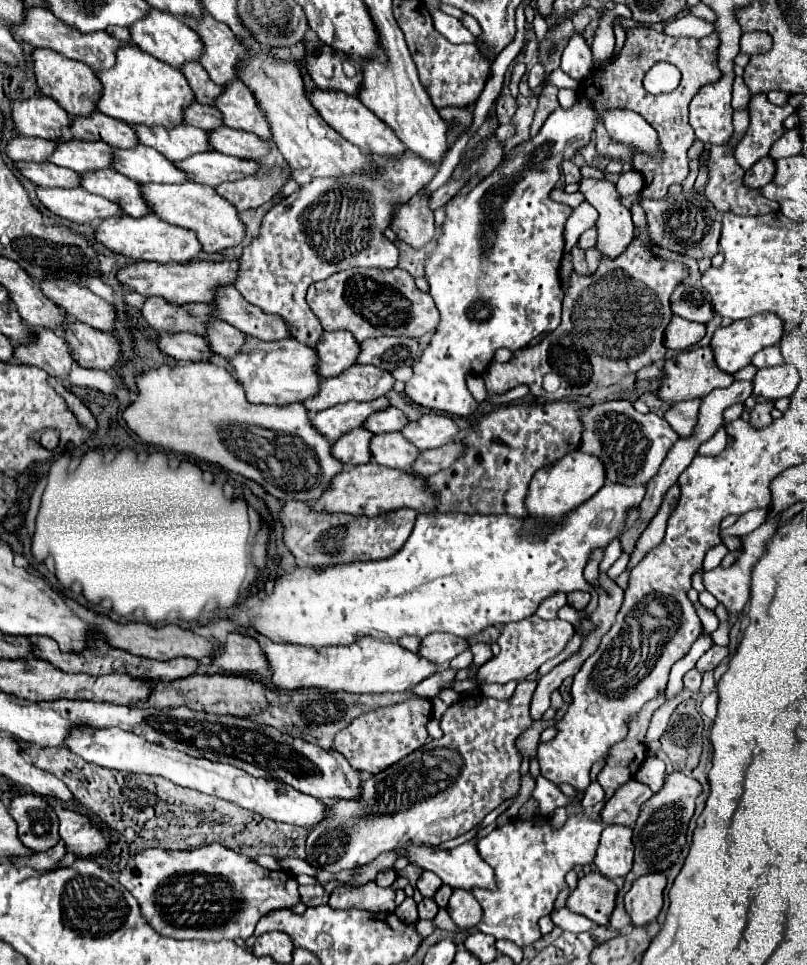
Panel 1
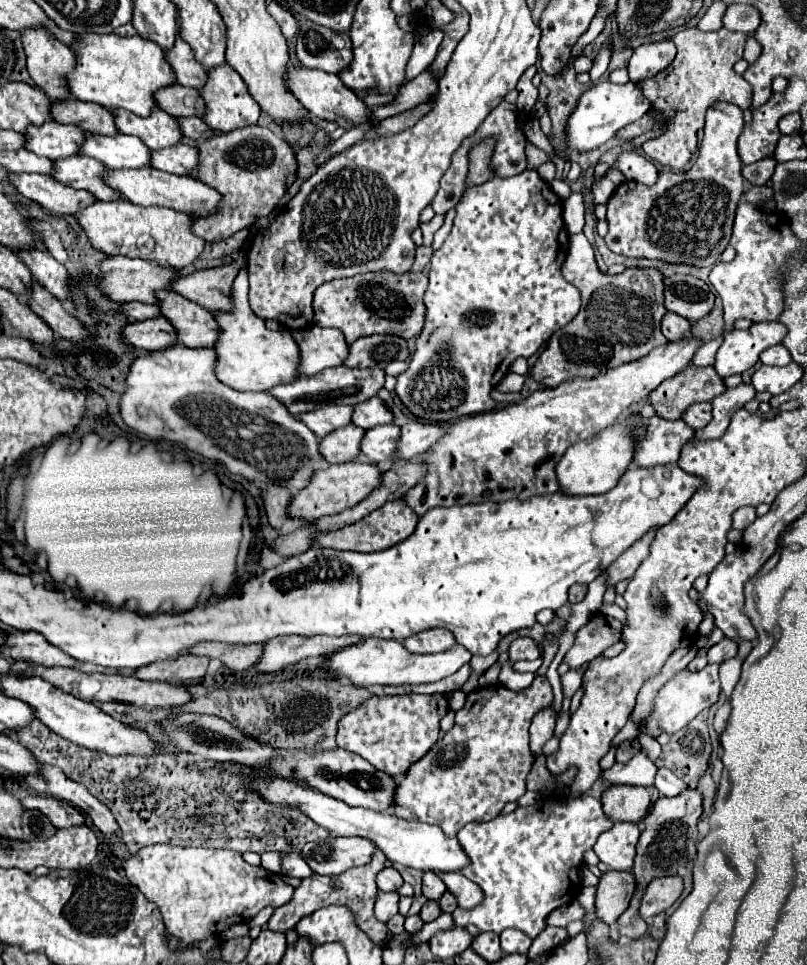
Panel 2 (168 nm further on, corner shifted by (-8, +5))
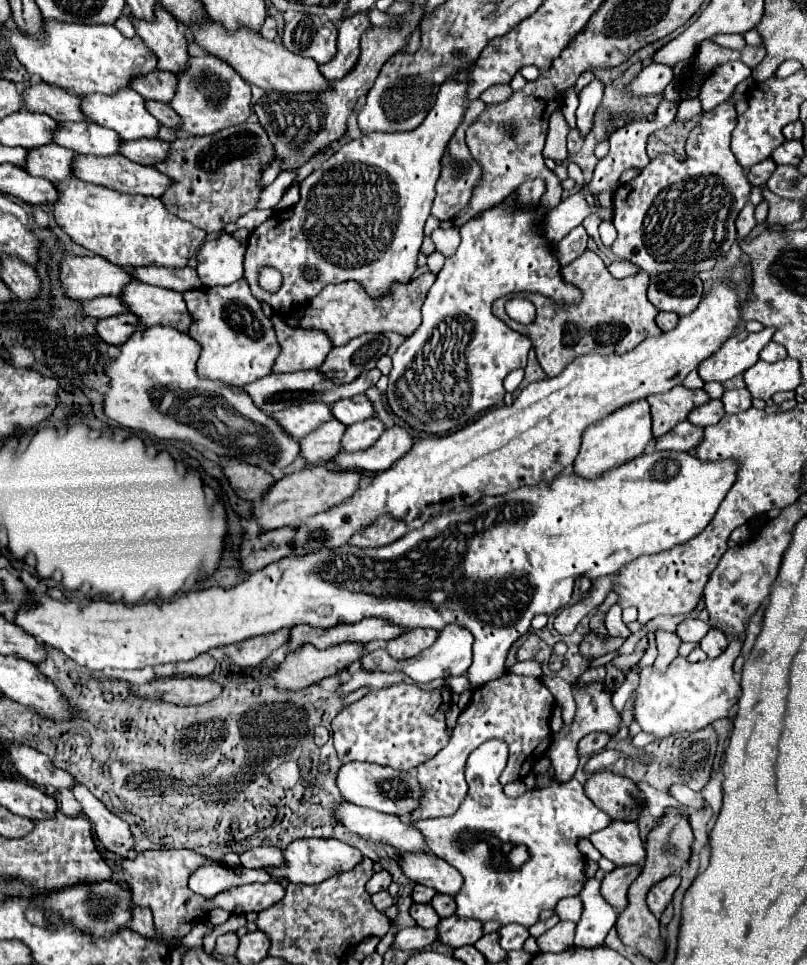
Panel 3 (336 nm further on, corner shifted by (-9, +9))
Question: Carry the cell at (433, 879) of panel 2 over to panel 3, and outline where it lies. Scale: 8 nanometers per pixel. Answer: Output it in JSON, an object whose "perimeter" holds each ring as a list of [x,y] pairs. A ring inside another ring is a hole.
{"perimeter":[[[415,884],[413,894],[411,894],[413,902],[417,902],[417,904],[429,904],[433,896],[435,896],[435,890],[427,888],[427,886],[421,886],[421,884]]]}

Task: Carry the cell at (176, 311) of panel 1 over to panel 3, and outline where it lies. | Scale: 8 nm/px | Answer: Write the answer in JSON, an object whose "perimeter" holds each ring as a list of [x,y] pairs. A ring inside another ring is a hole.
{"perimeter":[[[103,296],[103,298],[89,300],[89,302],[81,302],[81,308],[83,308],[85,316],[91,316],[95,320],[115,316],[119,312],[127,312],[127,308],[121,304],[121,300],[117,296]]]}

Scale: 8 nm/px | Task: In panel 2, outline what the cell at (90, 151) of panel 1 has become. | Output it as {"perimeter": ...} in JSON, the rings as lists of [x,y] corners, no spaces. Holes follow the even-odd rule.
{"perimeter":[[[48,120],[40,128],[30,126],[24,136],[30,152],[50,160],[76,156],[86,142],[86,134],[80,128],[74,128],[72,124],[58,124],[56,120]]]}

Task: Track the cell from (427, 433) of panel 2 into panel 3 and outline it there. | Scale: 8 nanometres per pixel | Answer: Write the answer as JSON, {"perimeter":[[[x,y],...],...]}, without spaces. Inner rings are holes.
{"perimeter":[[[393,426],[393,428],[387,428],[371,448],[359,450],[355,454],[339,452],[333,458],[333,462],[337,464],[339,470],[383,472],[401,456],[405,456],[411,446],[413,446],[413,438],[407,434],[407,430]]]}

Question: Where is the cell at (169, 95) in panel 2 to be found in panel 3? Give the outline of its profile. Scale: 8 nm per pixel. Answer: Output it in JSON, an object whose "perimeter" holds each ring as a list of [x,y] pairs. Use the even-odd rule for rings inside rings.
{"perimeter":[[[149,72],[147,76],[135,76],[135,80],[131,80],[131,88],[135,92],[139,92],[143,98],[149,100],[159,100],[159,102],[169,102],[173,98],[177,86],[177,78],[173,76],[173,72]]]}

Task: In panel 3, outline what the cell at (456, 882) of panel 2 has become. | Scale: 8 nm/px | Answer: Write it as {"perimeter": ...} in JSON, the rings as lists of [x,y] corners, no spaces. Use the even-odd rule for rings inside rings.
{"perimeter":[[[395,852],[395,858],[409,880],[435,888],[441,894],[455,896],[463,884],[459,872],[431,852]]]}

